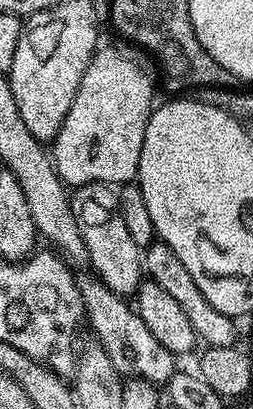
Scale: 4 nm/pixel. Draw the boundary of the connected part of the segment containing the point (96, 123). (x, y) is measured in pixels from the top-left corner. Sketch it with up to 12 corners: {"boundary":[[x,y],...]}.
{"boundary":[[96,49],[53,142],[63,184],[134,182],[154,97]]}

